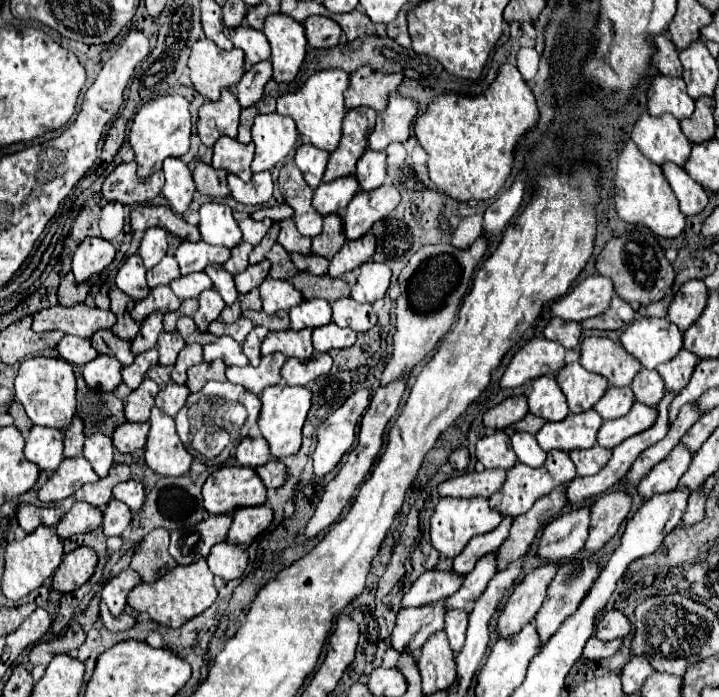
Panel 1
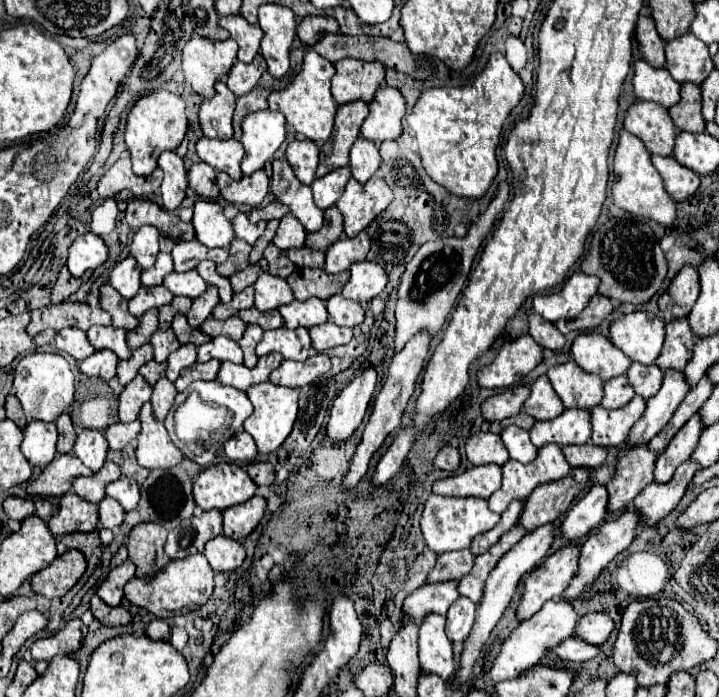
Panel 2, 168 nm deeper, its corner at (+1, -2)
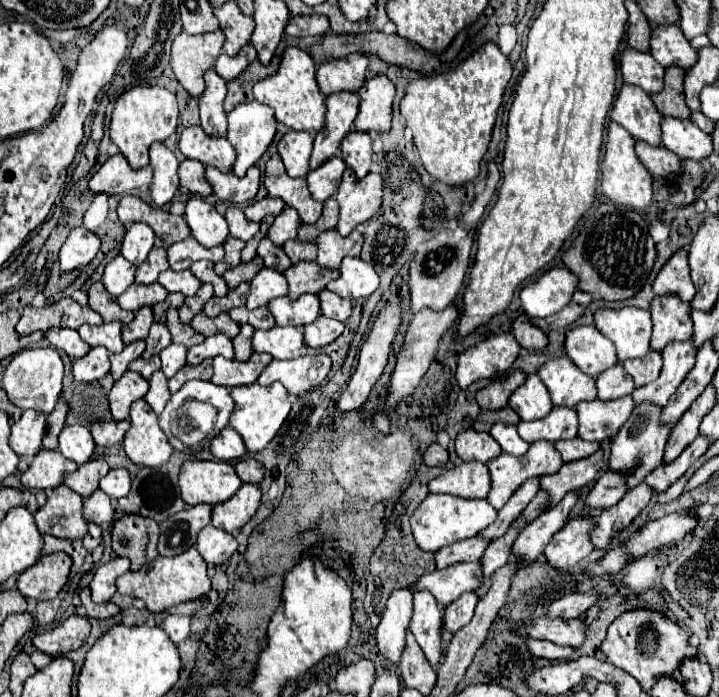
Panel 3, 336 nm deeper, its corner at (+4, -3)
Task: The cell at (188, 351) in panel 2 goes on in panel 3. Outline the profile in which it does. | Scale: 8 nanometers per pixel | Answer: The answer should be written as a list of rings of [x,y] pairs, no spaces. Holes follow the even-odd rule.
[[[171,343],[163,353],[159,353],[159,357],[163,361],[161,371],[165,373],[165,377],[173,377],[181,367],[187,365],[187,347]]]

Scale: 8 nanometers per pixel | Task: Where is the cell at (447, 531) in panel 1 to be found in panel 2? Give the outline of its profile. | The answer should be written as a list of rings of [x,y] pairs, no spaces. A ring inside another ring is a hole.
[[[430,494],[424,504],[420,530],[424,534],[428,548],[436,554],[442,554],[442,552],[470,548],[472,538],[494,528],[498,524],[498,520],[500,520],[500,516],[494,514],[488,508],[488,502],[482,498],[446,498],[446,496]]]

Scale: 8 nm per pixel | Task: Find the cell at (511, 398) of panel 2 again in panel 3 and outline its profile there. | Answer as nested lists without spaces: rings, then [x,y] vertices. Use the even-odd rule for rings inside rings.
[[[515,371],[513,375],[509,375],[505,379],[495,379],[487,387],[477,391],[477,403],[479,403],[481,409],[499,411],[499,409],[509,405],[509,397],[523,383],[525,383],[525,373],[523,371]]]

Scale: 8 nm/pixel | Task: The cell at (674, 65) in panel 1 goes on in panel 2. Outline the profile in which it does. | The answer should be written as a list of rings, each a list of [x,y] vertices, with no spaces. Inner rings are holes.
[[[642,16],[638,18],[636,24],[636,40],[640,44],[640,52],[644,56],[646,62],[650,62],[652,66],[664,68],[664,40],[658,36],[654,20],[650,16]]]

